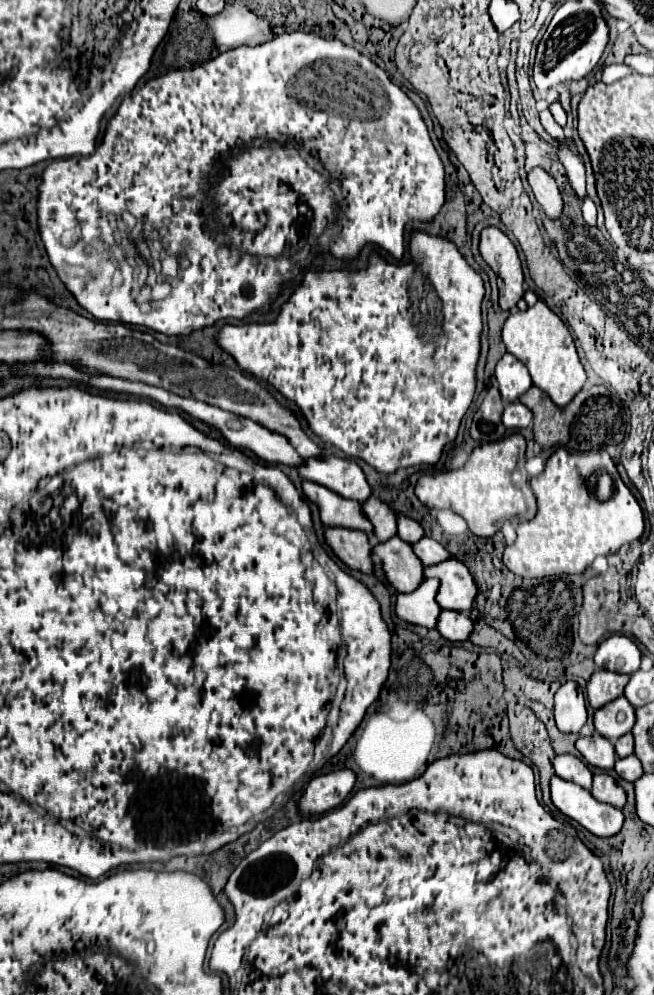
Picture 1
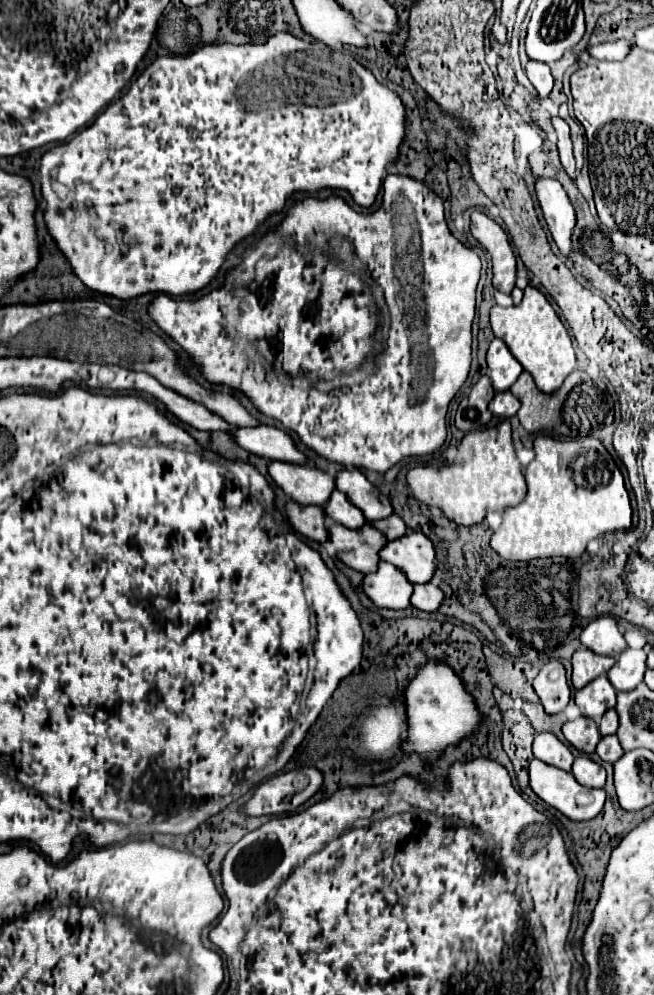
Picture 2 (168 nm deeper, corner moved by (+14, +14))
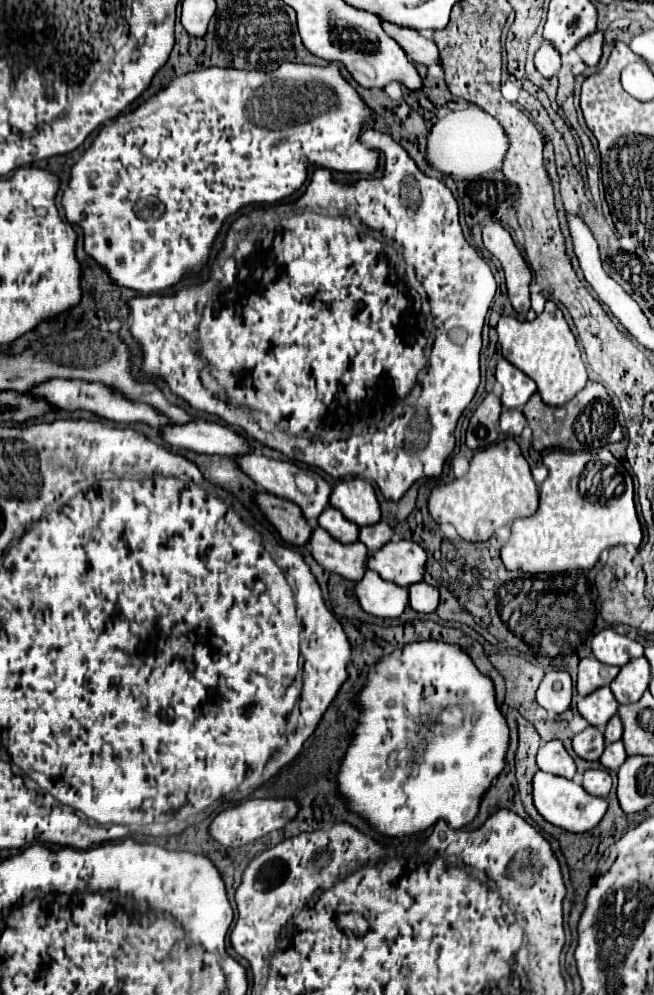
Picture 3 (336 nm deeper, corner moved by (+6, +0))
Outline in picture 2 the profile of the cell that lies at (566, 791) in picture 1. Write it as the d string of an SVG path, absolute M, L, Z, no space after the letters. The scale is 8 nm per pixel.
M532 760L530 762L530 786L538 794L538 798L542 798L546 804L550 804L556 810L560 810L570 820L592 820L592 818L596 818L602 812L604 800L606 800L606 792L604 790L586 788L586 786L578 784L572 778L570 772L564 772L560 768L544 764L540 760Z

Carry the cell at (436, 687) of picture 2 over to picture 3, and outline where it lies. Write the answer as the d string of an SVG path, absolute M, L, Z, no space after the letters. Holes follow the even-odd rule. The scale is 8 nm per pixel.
M418 640L378 660L368 670L366 682L358 690L354 704L360 714L346 748L346 756L342 758L334 778L336 792L344 806L352 814L364 818L374 830L378 830L378 834L386 838L422 834L438 820L445 820L450 828L468 826L476 818L482 796L490 788L492 780L504 770L510 744L510 730L496 704L492 678L482 674L460 646L440 640ZM422 704L432 706L426 722L426 748L418 768L406 776L406 770L410 770L410 758L414 758L414 750L406 748L406 732L416 732L412 730L416 728L414 714L422 712Z

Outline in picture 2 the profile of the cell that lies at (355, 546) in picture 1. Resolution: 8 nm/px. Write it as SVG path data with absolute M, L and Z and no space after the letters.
M296 502L286 504L286 516L290 524L310 540L320 544L328 542L328 526L326 526L326 512L322 506L302 506Z

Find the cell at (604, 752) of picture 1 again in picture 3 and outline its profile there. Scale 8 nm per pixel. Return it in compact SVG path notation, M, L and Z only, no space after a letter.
M588 726L580 734L574 736L572 746L574 746L574 752L580 758L594 762L594 760L598 760L602 756L602 750L604 750L604 734L602 734L600 728Z

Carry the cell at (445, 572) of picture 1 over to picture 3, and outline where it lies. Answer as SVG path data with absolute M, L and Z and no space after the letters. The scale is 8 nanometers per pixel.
M390 540L380 550L370 552L366 566L376 570L384 580L398 586L410 586L422 580L426 552L408 540Z

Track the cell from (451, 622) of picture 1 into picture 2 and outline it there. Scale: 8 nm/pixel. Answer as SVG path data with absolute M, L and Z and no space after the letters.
M416 584L412 594L412 606L424 612L436 612L444 602L444 592L434 584Z

